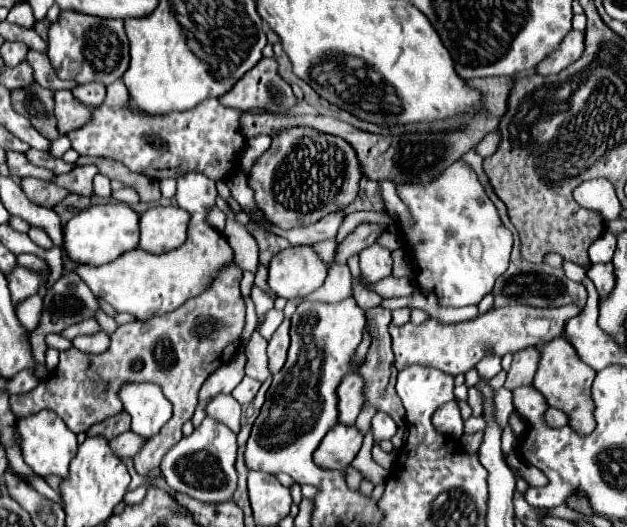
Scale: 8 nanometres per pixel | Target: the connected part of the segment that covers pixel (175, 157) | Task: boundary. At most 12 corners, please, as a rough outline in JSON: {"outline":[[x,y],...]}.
{"outline":[[123,81],[81,129],[79,155],[155,181],[225,181],[239,165],[241,111],[207,99],[135,115]]}

